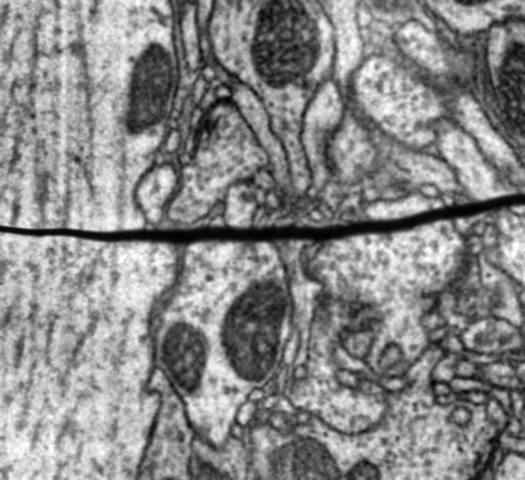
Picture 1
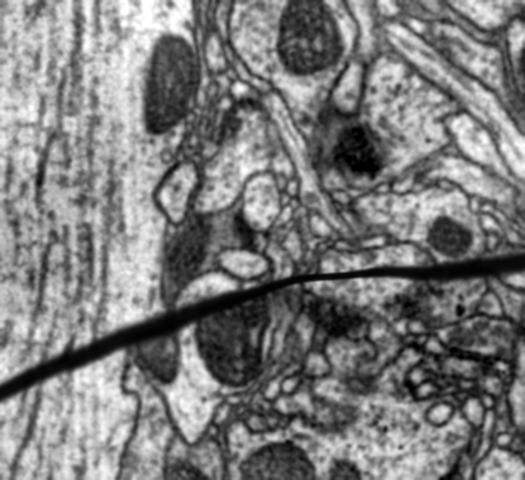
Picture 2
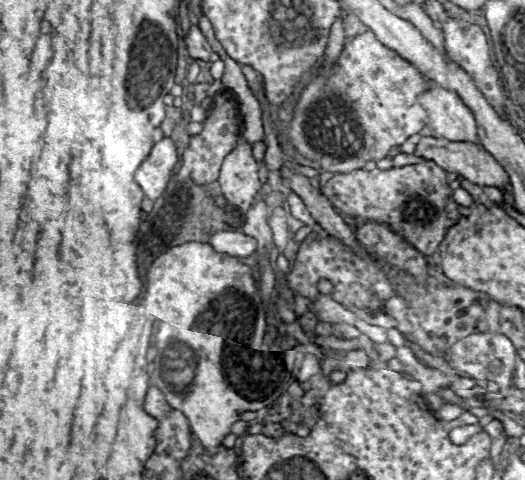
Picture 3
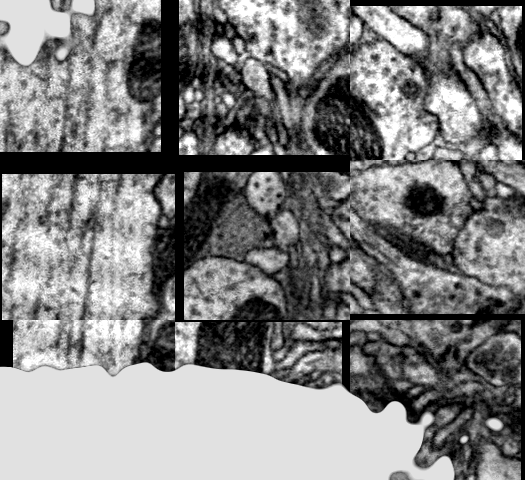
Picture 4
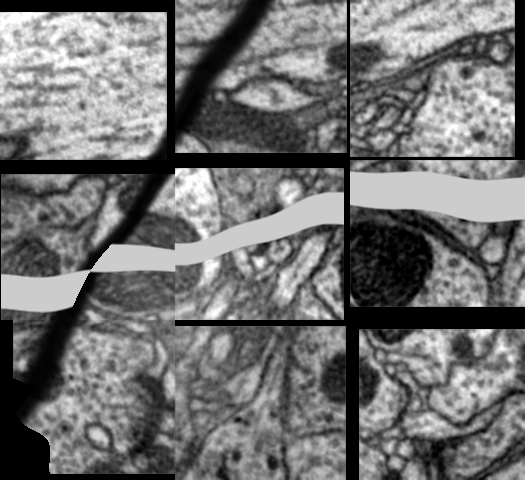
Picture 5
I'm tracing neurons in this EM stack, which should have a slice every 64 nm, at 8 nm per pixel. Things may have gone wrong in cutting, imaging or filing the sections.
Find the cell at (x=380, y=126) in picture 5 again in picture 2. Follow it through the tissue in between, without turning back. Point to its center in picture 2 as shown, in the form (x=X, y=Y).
(x=216, y=62)

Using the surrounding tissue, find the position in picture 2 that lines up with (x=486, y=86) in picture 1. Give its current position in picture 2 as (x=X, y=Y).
(x=507, y=85)

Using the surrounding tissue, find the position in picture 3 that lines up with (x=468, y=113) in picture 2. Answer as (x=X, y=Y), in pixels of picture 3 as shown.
(x=446, y=94)

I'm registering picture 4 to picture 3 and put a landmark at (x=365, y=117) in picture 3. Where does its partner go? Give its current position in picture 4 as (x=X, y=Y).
(x=379, y=126)

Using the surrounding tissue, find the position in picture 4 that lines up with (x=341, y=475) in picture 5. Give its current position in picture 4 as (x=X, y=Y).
(x=502, y=231)

